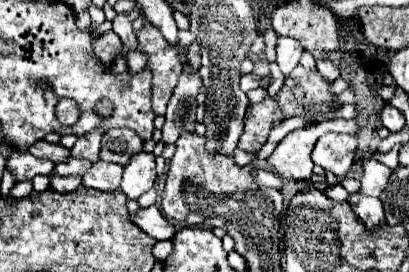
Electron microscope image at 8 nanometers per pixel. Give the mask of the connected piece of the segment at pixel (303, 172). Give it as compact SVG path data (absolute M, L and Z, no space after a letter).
M328 120L322 124L306 126L300 130L290 132L274 150L274 154L268 158L268 166L288 180L304 180L312 176L312 148L316 140L326 132L346 132L346 134L358 134L358 124L354 120Z

